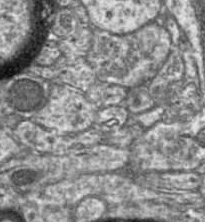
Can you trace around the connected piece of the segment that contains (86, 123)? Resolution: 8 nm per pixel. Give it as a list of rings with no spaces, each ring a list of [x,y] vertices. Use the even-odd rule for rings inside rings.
[[[52,83],[46,104],[32,120],[47,130],[77,135],[94,126],[97,110],[84,93],[63,83]]]

